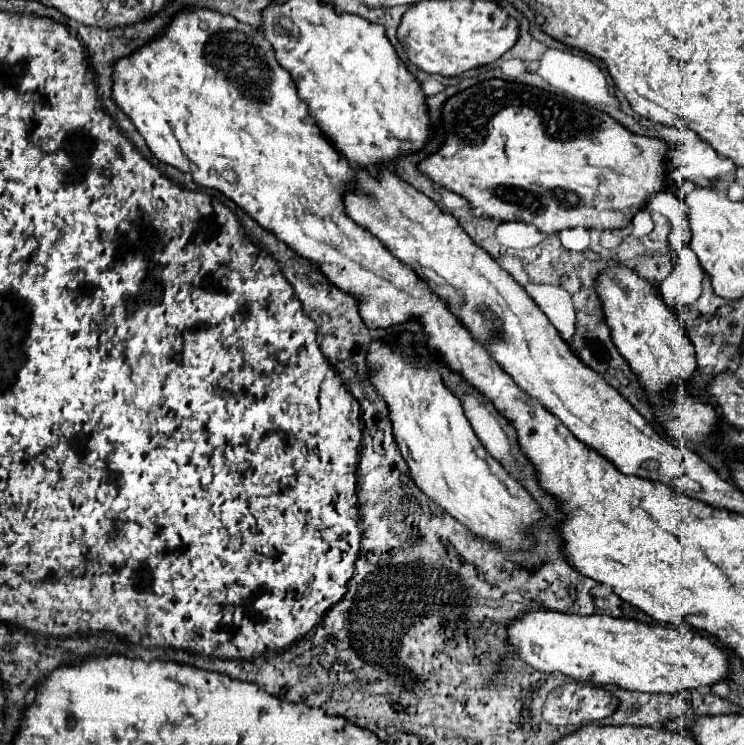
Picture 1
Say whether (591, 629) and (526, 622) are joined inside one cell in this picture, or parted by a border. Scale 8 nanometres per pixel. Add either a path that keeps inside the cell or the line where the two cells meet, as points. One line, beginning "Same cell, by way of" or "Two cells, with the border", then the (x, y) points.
Same cell, by way of (591, 630), (545, 633)

